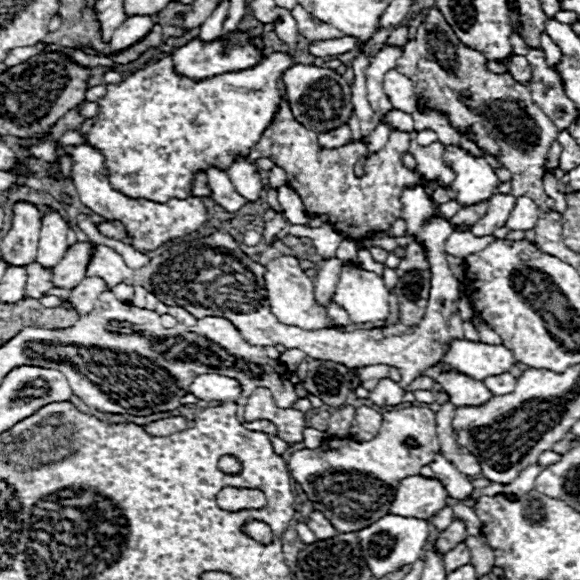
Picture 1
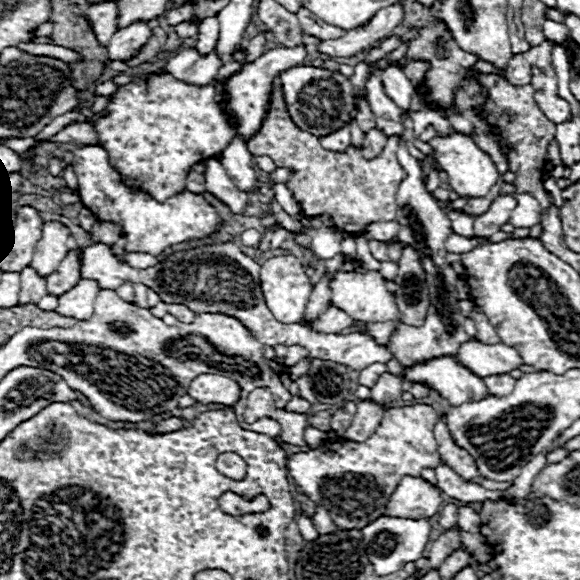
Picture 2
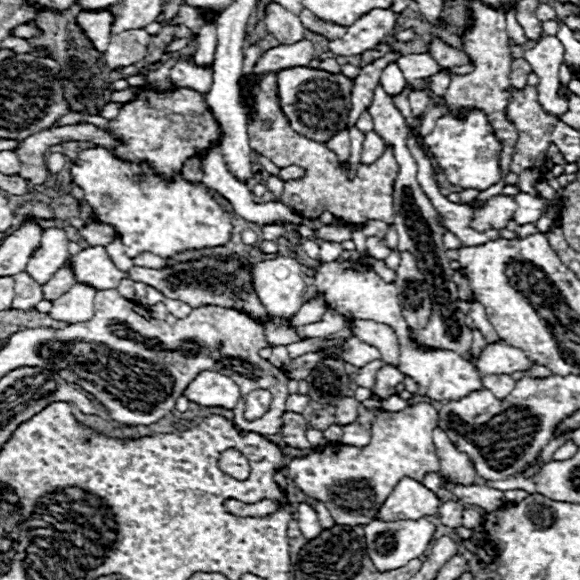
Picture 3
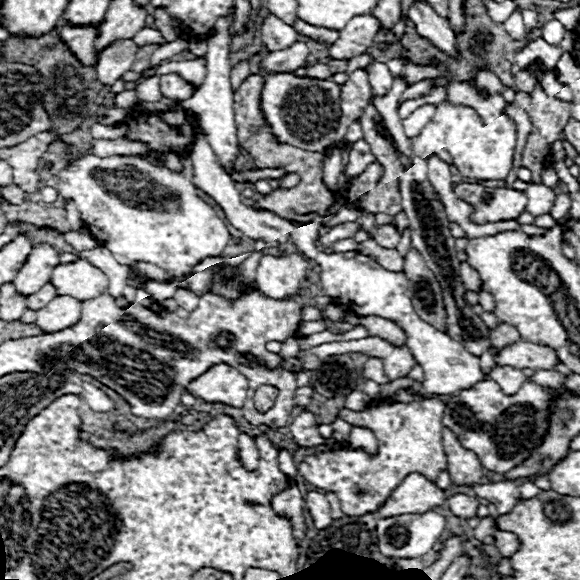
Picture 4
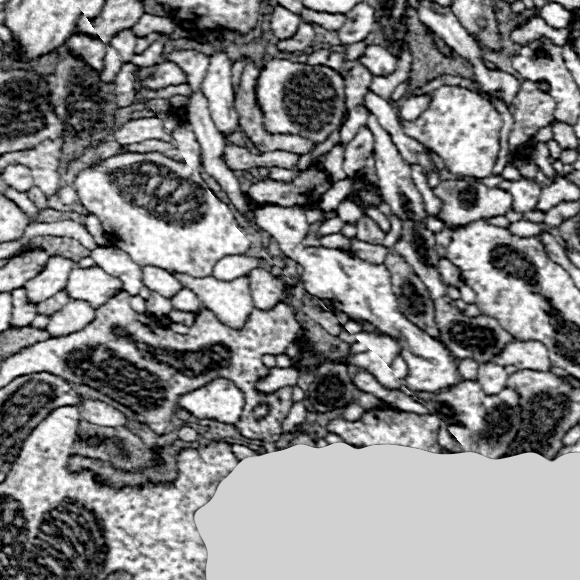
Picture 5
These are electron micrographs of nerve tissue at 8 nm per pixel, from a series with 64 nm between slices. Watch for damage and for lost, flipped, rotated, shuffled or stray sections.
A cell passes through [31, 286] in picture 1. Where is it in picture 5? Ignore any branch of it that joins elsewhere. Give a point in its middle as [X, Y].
[22, 313]

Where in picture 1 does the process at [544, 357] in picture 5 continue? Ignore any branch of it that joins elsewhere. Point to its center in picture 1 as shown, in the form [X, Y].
[476, 359]

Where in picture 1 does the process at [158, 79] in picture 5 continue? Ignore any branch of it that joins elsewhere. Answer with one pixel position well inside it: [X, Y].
[197, 61]

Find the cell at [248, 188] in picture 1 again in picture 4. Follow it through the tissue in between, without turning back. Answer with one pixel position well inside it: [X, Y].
[214, 103]

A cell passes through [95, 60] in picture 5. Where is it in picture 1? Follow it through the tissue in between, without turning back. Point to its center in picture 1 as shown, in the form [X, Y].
[111, 8]

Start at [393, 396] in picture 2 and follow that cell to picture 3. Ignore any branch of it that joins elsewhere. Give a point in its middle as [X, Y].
[386, 379]

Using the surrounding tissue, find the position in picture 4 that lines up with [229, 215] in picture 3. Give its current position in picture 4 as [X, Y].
[219, 221]

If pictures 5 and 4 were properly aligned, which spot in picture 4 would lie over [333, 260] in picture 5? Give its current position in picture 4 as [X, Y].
[350, 262]

